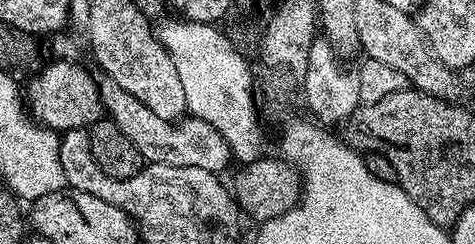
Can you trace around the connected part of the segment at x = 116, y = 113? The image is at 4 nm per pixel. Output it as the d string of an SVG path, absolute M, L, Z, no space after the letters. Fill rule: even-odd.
M109 78L101 81L100 91L102 107L108 113L109 119L120 126L124 138L133 142L143 161L168 166L196 166L200 170L225 173L225 168L230 164L232 149L229 140L220 130L216 130L216 126L193 118L186 118L181 122L160 118L160 114L152 114L152 110L148 110L144 102L120 90L120 86L116 86L116 82Z

